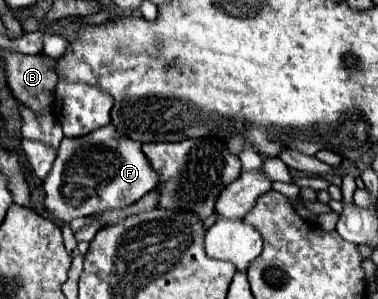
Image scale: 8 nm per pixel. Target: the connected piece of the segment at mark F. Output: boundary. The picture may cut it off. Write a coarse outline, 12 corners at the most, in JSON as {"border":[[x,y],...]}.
{"border":[[114,126],[64,138],[44,180],[54,218],[128,208],[160,174]]}

